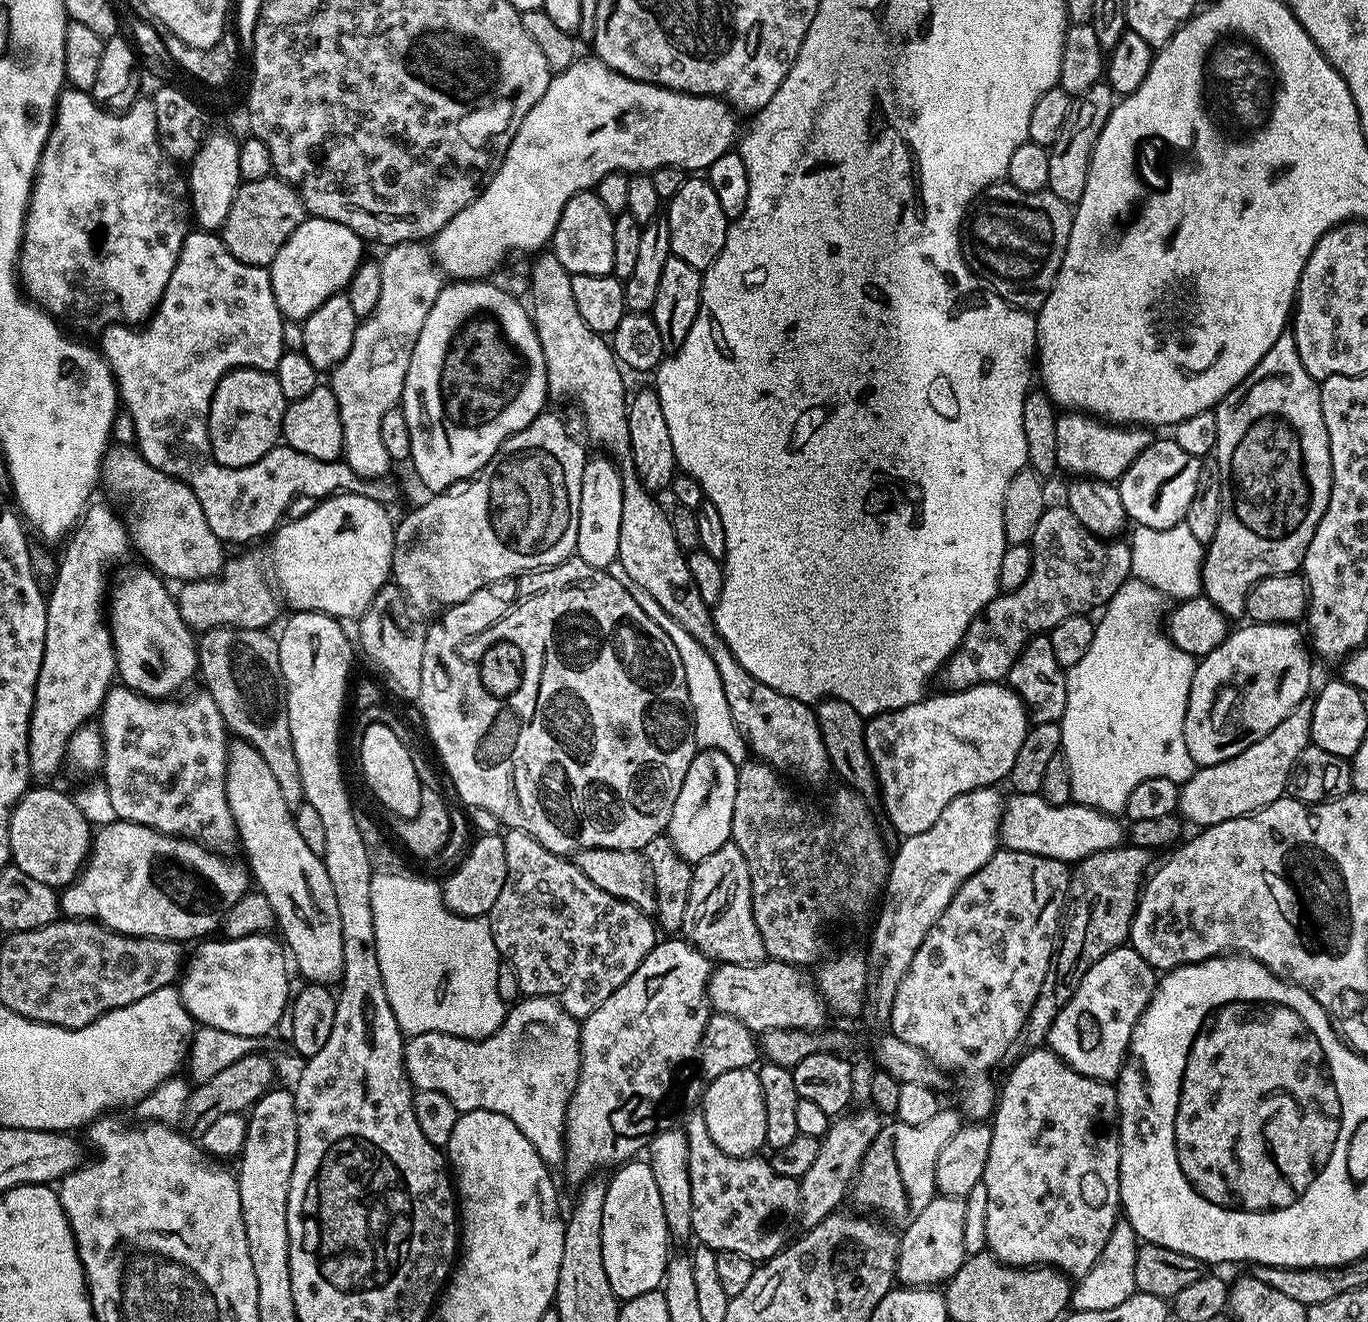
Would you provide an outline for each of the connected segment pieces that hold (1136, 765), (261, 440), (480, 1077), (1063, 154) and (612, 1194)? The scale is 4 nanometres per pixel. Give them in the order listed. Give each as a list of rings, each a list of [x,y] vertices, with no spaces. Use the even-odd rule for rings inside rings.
[[[1130,578],[1114,594],[1109,604],[1105,605],[1102,618],[1095,625],[1094,641],[1090,644],[1086,655],[1074,665],[1067,669],[1066,690],[1066,710],[1063,711],[1063,718],[1059,721],[1061,753],[1064,761],[1068,764],[1070,774],[1070,786],[1072,787],[1072,800],[1078,804],[1085,804],[1091,808],[1097,808],[1099,812],[1107,812],[1110,816],[1119,817],[1126,806],[1126,798],[1130,798],[1130,790],[1138,786],[1138,782],[1146,782],[1146,778],[1170,778],[1170,782],[1182,785],[1195,774],[1197,764],[1190,758],[1190,750],[1186,750],[1186,738],[1184,737],[1184,719],[1186,718],[1186,706],[1188,705],[1190,684],[1193,681],[1198,663],[1197,657],[1186,654],[1178,650],[1167,636],[1167,633],[1160,627],[1158,620],[1163,617],[1163,604],[1166,603],[1165,597],[1143,580]]]
[[[234,368],[226,373],[206,404],[208,437],[214,458],[227,468],[241,468],[258,462],[258,458],[281,443],[282,418],[288,405],[275,372]]]
[[[529,996],[513,1003],[507,1009],[502,1026],[498,1026],[498,1030],[494,1034],[484,1037],[483,1040],[467,1040],[461,1036],[451,1036],[441,1032],[427,1032],[426,1034],[411,1037],[404,1045],[404,1065],[408,1071],[408,1077],[413,1089],[438,1090],[442,1094],[446,1094],[446,1098],[450,1098],[450,1102],[454,1102],[454,1106],[460,1113],[473,1112],[474,1110],[490,1110],[510,1118],[510,1122],[514,1122],[514,1126],[518,1126],[518,1130],[522,1130],[522,1134],[526,1134],[526,1138],[532,1143],[534,1150],[538,1150],[538,1154],[543,1158],[545,1164],[560,1166],[564,1162],[564,1123],[568,1121],[568,1103],[572,1101],[576,1083],[580,1080],[580,1026],[581,1021],[572,1016],[552,997]]]
[[[1106,82],[1090,86],[1090,90],[1086,90],[1086,94],[1073,99],[1072,109],[1066,114],[1066,122],[1062,126],[1062,134],[1058,134],[1058,138],[1048,149],[1050,182],[1047,191],[1062,198],[1062,202],[1074,206],[1082,198],[1082,190],[1086,190],[1090,158],[1094,154],[1098,134],[1102,134],[1102,126],[1106,126],[1106,122],[1112,111],[1116,109],[1117,103],[1116,93]]]
[[[633,1158],[619,1165],[608,1180],[606,1206],[602,1206],[602,1266],[606,1266],[606,1278],[617,1300],[638,1298],[638,1294],[657,1291],[663,1285],[668,1244],[668,1227],[651,1163]]]

